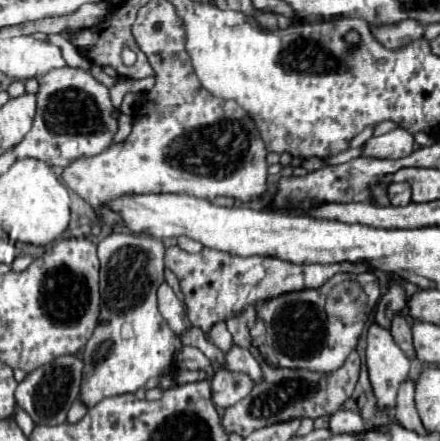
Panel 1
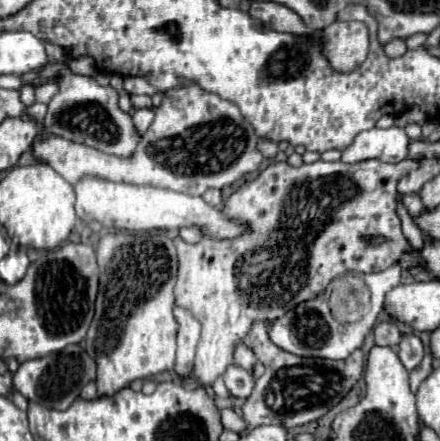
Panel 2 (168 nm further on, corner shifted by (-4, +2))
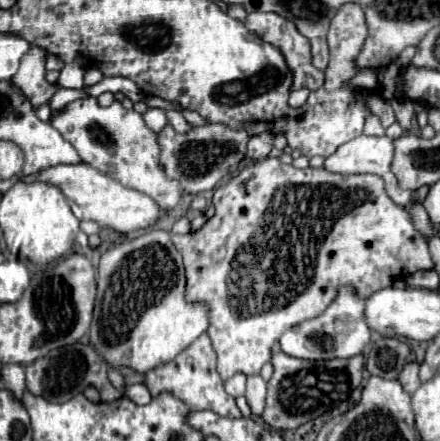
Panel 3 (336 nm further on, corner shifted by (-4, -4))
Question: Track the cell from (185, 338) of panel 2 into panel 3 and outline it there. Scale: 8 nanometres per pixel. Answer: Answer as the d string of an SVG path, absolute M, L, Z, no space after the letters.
M203 333L191 347L187 347L183 351L183 355L177 355L171 363L165 363L165 365L159 365L159 367L147 371L143 385L149 389L151 397L157 397L165 391L169 391L173 397L181 399L189 409L195 409L195 411L209 409L221 417L237 419L237 417L241 417L241 411L235 403L235 397L225 393L223 381L221 381L215 365L217 365L217 355L211 347L209 335Z

